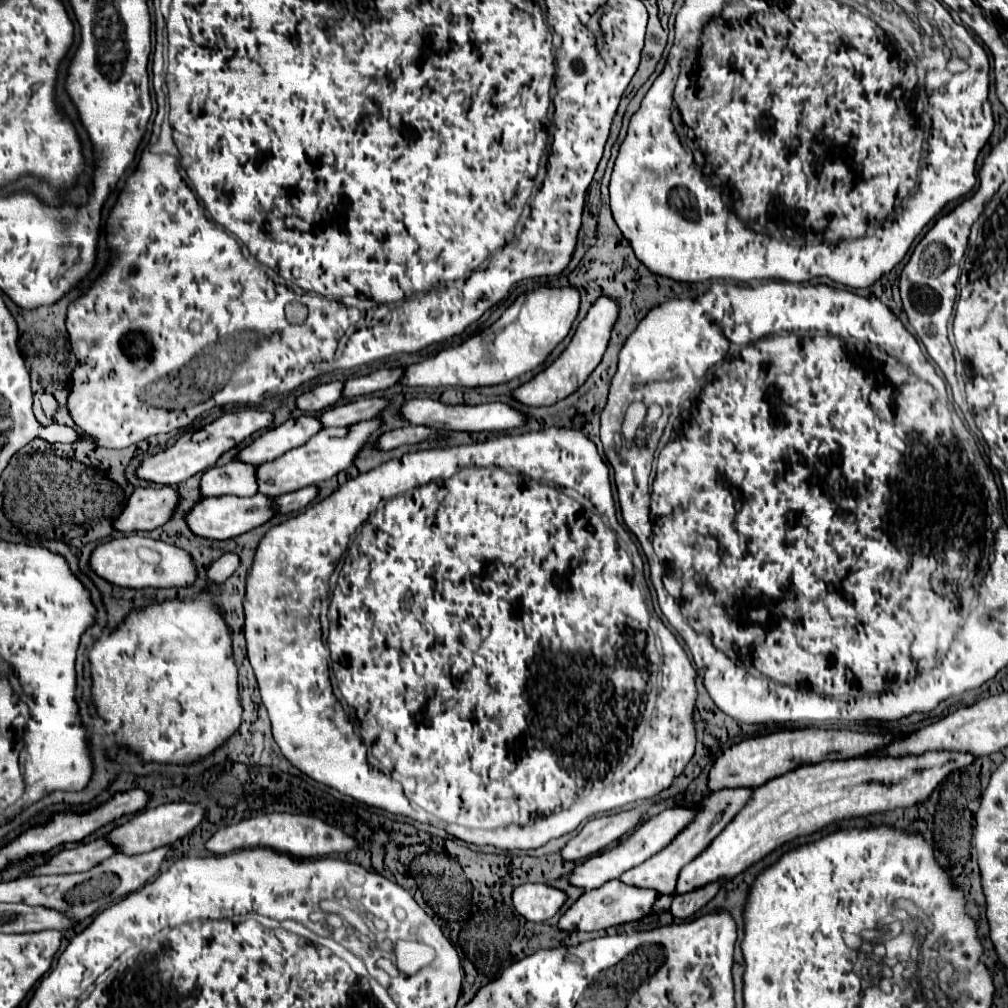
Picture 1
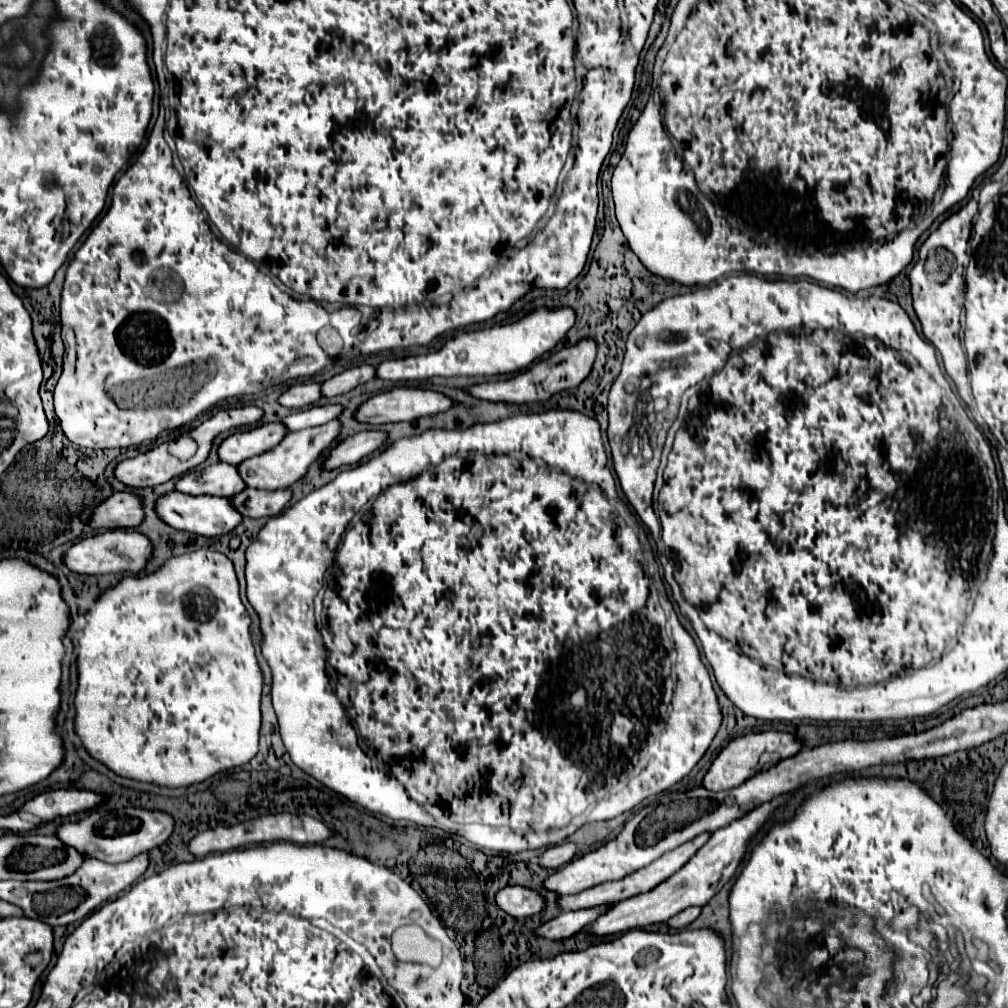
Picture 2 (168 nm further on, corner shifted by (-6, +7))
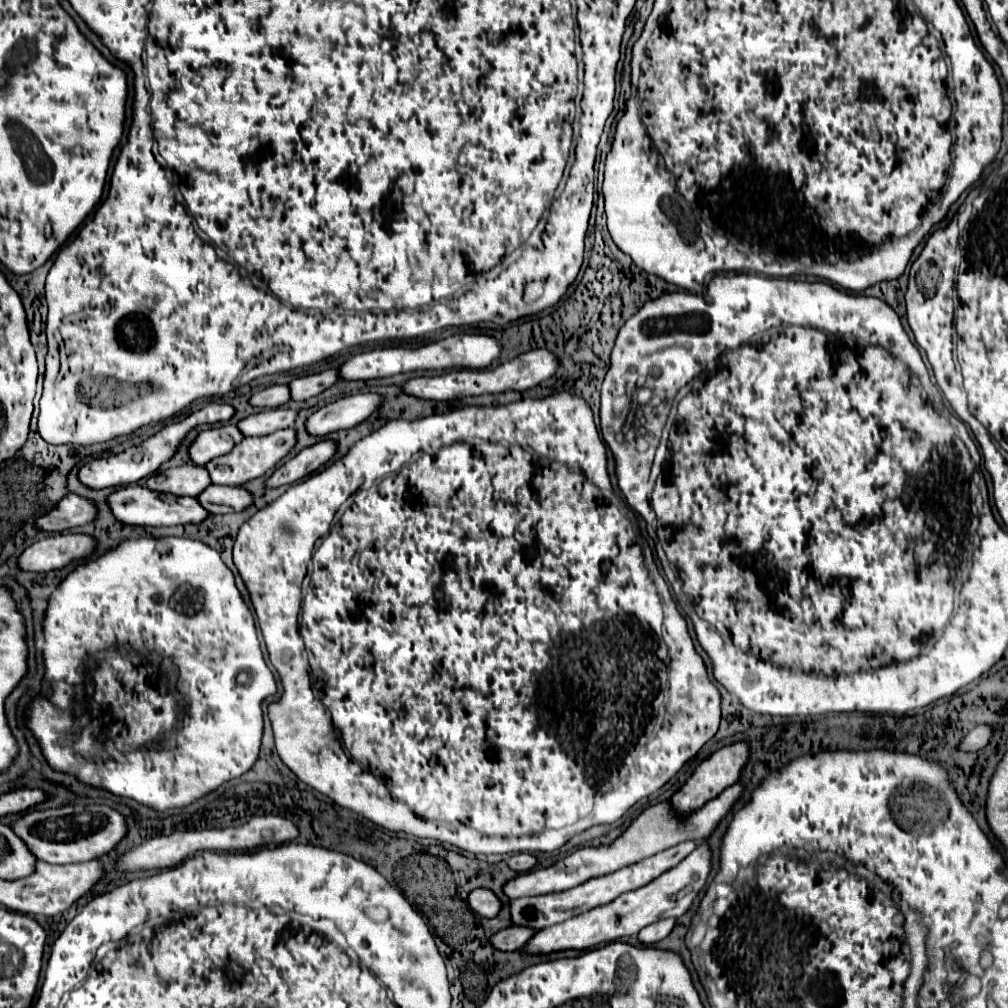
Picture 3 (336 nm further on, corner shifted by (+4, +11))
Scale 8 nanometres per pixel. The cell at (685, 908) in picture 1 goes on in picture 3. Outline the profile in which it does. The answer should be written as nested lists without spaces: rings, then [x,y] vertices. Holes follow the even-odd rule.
[[[662,919],[662,921],[658,921],[658,923],[652,923],[652,925],[644,927],[644,929],[638,933],[638,941],[640,941],[642,945],[654,945],[654,943],[658,943],[660,939],[664,939],[664,937],[672,931],[674,923],[676,923],[676,919]]]

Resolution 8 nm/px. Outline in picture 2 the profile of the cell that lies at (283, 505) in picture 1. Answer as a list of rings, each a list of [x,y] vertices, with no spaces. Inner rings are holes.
[[[246,489],[242,493],[238,493],[232,499],[232,505],[242,511],[244,517],[272,517],[276,513],[280,513],[286,503],[292,499],[292,491],[290,489],[282,489],[282,491],[254,491],[254,489]]]

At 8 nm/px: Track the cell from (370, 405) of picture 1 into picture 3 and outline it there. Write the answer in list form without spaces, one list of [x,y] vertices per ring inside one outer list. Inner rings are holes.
[[[266,409],[254,415],[248,415],[246,419],[238,421],[236,427],[240,427],[240,433],[244,437],[256,437],[256,435],[270,435],[278,429],[292,427],[296,413],[292,409]]]

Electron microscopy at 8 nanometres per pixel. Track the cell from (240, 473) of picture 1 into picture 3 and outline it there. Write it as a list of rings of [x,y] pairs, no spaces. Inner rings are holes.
[[[182,465],[174,469],[164,469],[146,479],[146,487],[158,493],[172,493],[172,495],[188,495],[198,497],[210,485],[208,471],[198,465]]]

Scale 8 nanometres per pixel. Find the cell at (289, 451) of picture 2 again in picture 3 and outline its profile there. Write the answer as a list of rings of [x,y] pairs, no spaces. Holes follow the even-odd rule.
[[[280,429],[280,431],[276,431],[272,435],[264,435],[264,437],[246,437],[230,453],[208,461],[206,469],[208,469],[208,475],[212,477],[212,483],[242,485],[250,479],[266,475],[266,471],[272,471],[276,467],[276,463],[294,447],[294,443],[296,443],[294,429]]]

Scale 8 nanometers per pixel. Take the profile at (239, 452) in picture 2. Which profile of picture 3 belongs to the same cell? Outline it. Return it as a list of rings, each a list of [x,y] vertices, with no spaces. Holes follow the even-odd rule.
[[[222,425],[222,427],[204,429],[190,443],[188,455],[190,455],[194,465],[204,465],[214,457],[220,457],[220,455],[232,451],[232,447],[236,443],[240,443],[242,439],[244,439],[242,433],[234,425]]]

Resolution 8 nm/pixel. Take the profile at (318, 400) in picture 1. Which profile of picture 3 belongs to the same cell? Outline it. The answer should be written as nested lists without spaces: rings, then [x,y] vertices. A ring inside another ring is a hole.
[[[272,385],[272,387],[266,387],[264,391],[260,393],[254,393],[250,397],[250,405],[252,407],[258,407],[258,409],[274,409],[274,407],[280,407],[284,403],[290,401],[290,393],[288,393],[288,387],[286,385]]]

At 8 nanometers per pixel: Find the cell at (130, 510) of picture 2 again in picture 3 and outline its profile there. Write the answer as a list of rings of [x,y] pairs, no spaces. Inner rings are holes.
[[[66,495],[64,499],[60,499],[60,503],[52,511],[36,519],[34,529],[42,533],[50,533],[50,531],[62,533],[66,529],[86,525],[94,517],[96,517],[96,509],[88,499],[78,495]]]

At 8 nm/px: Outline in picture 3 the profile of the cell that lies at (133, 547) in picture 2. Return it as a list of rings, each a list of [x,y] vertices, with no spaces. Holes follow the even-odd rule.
[[[52,535],[32,543],[18,557],[18,567],[22,571],[44,573],[52,569],[62,569],[72,559],[88,557],[94,549],[94,539],[88,535]]]

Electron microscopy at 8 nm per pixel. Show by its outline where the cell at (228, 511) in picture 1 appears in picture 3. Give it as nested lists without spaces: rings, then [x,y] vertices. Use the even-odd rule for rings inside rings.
[[[126,485],[108,495],[108,507],[112,515],[124,525],[152,525],[152,527],[170,527],[170,525],[186,525],[200,523],[208,517],[208,511],[200,507],[194,497],[176,497],[170,493],[156,493],[142,485]]]

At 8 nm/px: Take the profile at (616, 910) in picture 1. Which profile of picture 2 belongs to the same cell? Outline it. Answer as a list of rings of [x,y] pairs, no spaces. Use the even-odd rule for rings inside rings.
[[[594,907],[594,911],[564,911],[558,917],[544,923],[542,927],[538,927],[536,933],[546,939],[568,939],[580,933],[586,925],[604,915],[608,909],[610,907]]]

